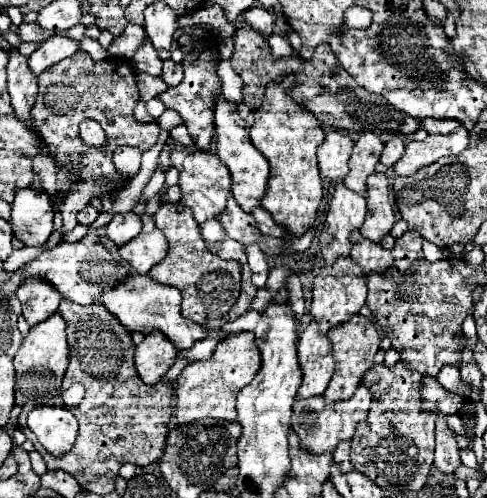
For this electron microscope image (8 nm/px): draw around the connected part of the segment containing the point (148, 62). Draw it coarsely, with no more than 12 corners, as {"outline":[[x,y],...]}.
{"outline":[[150,40],[134,54],[134,66],[162,76],[162,60]]}

